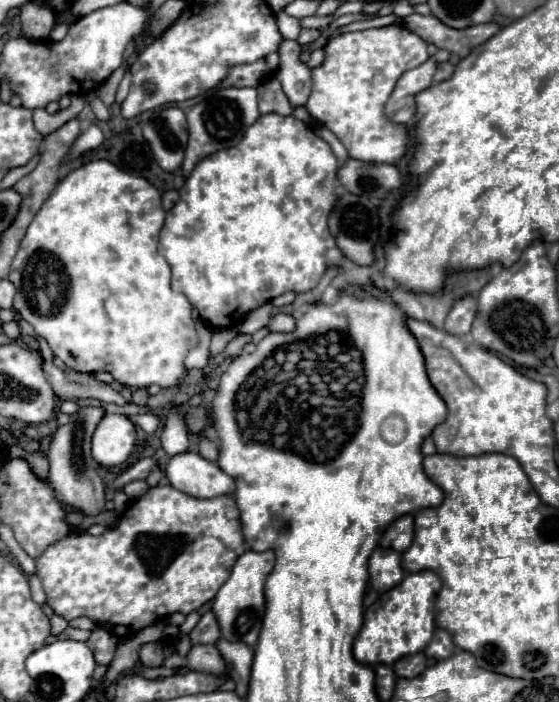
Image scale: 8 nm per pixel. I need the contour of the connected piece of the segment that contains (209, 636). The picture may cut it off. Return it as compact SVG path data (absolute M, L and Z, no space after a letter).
M208 611L200 617L198 625L190 633L190 639L192 639L192 643L210 643L210 645L214 645L220 639L220 625L212 611Z

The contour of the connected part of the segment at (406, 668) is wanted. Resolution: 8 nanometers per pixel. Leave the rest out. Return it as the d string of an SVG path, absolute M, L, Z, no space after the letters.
M416 653L416 655L406 655L402 659L398 659L392 665L396 677L418 677L424 669L426 669L426 657L424 653Z

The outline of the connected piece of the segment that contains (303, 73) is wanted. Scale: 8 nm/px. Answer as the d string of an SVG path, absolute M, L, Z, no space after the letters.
M282 41L282 47L278 51L280 55L280 67L276 77L284 77L280 79L284 93L288 97L288 101L294 105L294 108L300 107L306 103L308 91L312 87L312 75L310 75L310 67L306 63L300 61L300 53L302 53L302 45L298 41Z

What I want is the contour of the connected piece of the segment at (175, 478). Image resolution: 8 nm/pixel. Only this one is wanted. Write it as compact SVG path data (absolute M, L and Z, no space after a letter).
M180 453L166 465L166 477L178 491L196 499L214 499L234 493L234 479L218 463L210 463L198 453Z

